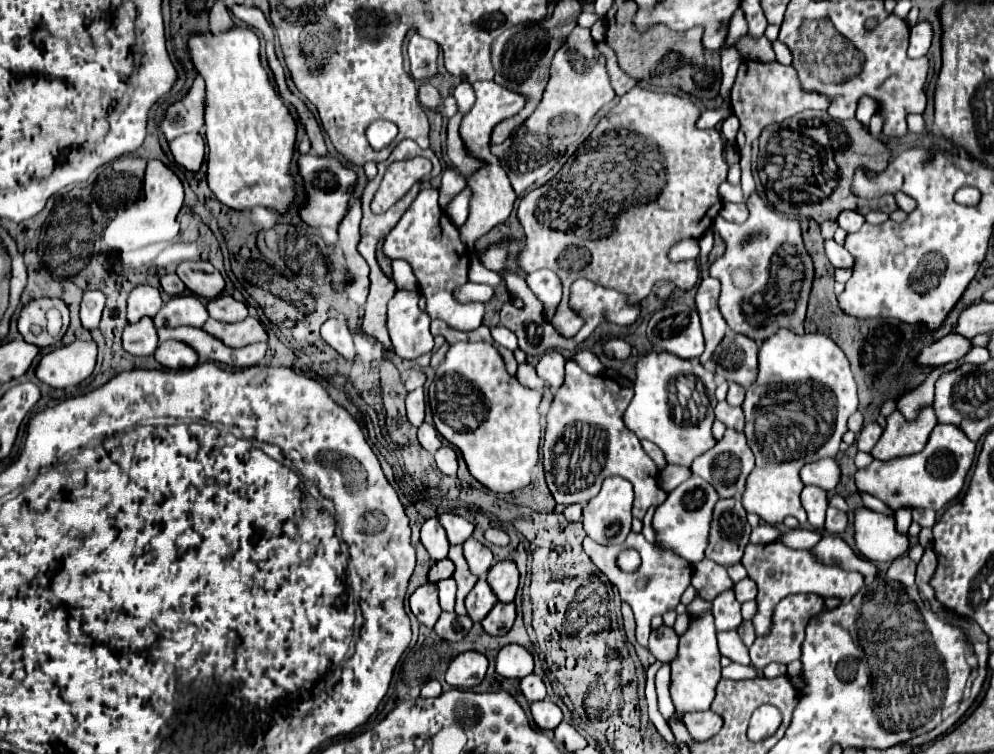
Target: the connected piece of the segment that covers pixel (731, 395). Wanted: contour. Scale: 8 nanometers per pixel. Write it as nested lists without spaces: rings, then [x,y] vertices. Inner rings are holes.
[[[730,383],[730,391],[728,391],[726,401],[728,401],[730,405],[742,405],[742,401],[744,401],[744,393],[746,393],[746,389],[744,389],[742,385],[738,385],[738,383]]]

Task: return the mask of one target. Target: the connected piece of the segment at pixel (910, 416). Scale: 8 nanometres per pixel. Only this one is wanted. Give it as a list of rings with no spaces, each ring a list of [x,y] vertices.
[[[969,351],[962,359],[945,364],[944,367],[938,367],[922,385],[918,385],[918,387],[912,389],[910,393],[906,393],[906,395],[898,401],[898,405],[896,405],[896,409],[902,413],[902,417],[906,417],[906,421],[914,421],[914,417],[918,417],[918,413],[932,403],[934,383],[936,383],[936,379],[938,379],[938,375],[944,373],[944,371],[948,371],[948,369],[956,369],[964,363],[974,363],[974,361],[967,361],[966,358],[970,355],[971,353]]]

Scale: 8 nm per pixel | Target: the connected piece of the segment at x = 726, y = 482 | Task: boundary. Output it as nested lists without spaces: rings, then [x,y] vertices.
[[[726,429],[724,437],[710,451],[706,451],[702,457],[698,457],[698,461],[692,463],[692,473],[700,475],[704,481],[714,485],[720,499],[740,497],[746,489],[746,477],[750,475],[752,469],[754,469],[754,455],[746,443],[746,435],[740,431],[734,431],[734,429]]]

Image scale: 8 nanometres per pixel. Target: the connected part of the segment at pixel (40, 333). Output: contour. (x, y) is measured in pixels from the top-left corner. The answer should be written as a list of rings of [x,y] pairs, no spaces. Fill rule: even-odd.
[[[34,299],[28,305],[24,305],[18,317],[18,331],[24,337],[24,341],[34,343],[36,347],[44,349],[44,347],[56,345],[62,339],[62,335],[68,329],[68,321],[70,321],[68,307],[60,299]],[[48,309],[58,309],[62,315],[62,327],[56,337],[48,333],[48,319],[46,319]]]

